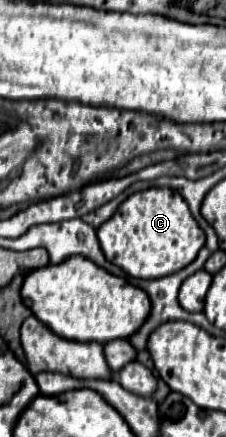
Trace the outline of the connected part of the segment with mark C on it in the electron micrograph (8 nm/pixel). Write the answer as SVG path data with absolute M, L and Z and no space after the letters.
M148 188L148 190L128 196L122 202L122 206L118 206L118 210L114 212L114 218L106 220L98 228L98 240L100 240L106 260L120 266L128 276L132 276L132 278L162 278L162 276L174 274L174 272L182 270L184 266L188 266L196 258L198 250L204 246L206 236L200 230L200 226L196 224L196 220L192 218L184 198L178 192L174 192L170 188Z

